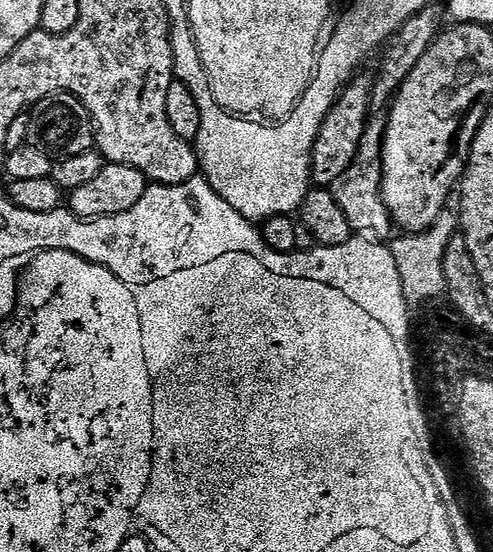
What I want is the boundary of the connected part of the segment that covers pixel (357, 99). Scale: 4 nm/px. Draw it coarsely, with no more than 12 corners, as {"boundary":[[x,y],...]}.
{"boundary":[[367,79],[345,85],[312,147],[312,184],[331,189],[370,119]]}

